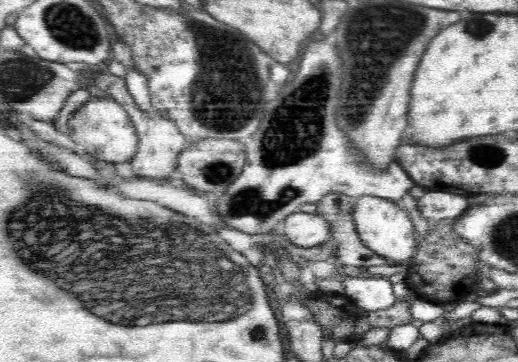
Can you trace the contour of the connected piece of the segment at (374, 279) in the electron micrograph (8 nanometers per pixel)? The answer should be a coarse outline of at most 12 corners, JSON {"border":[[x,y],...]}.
{"border":[[387,277],[343,278],[345,295],[366,311],[397,304]]}

